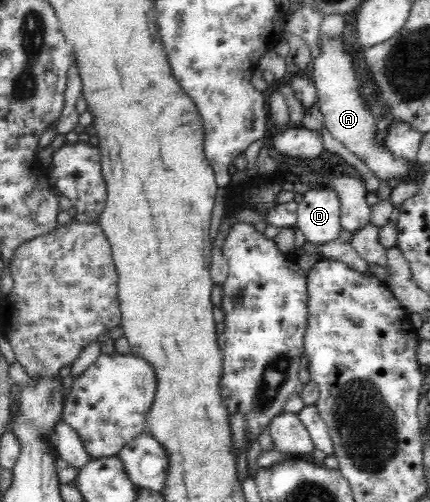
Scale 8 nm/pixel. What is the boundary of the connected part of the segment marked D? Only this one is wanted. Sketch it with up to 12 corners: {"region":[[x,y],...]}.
{"region":[[310,188],[297,204],[297,227],[312,244],[339,236],[338,193]]}

